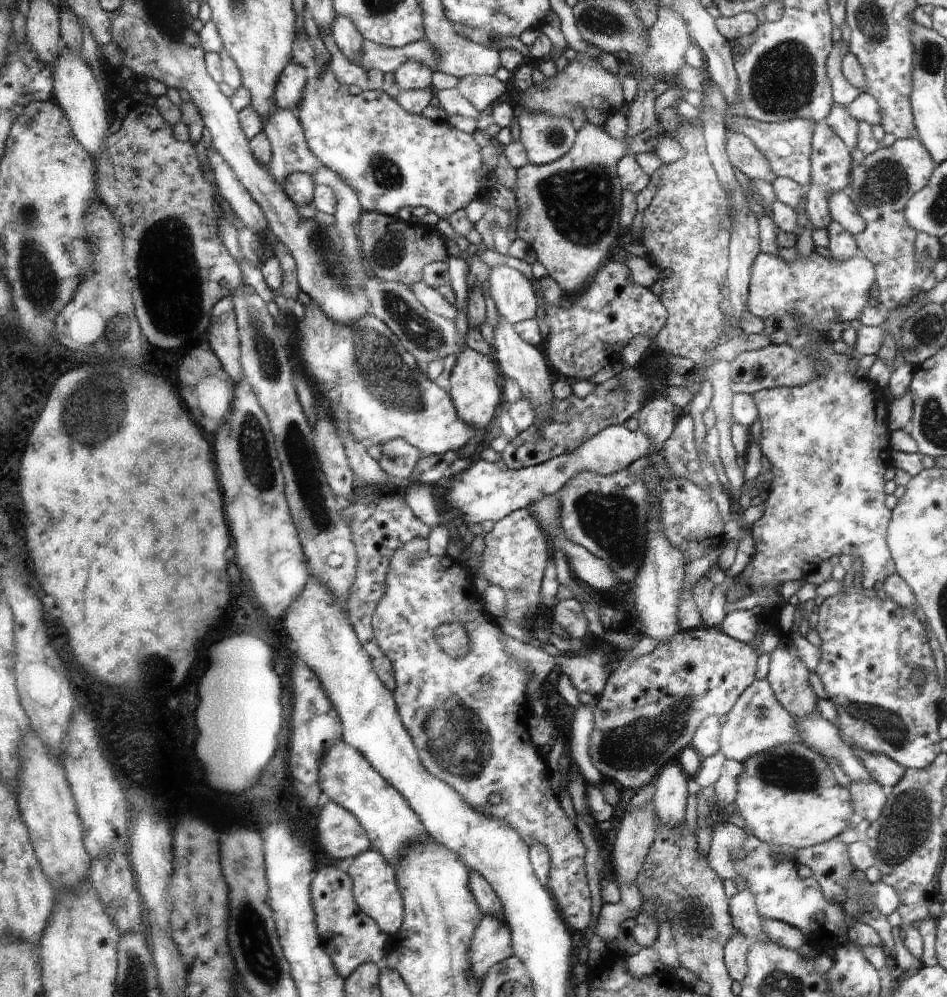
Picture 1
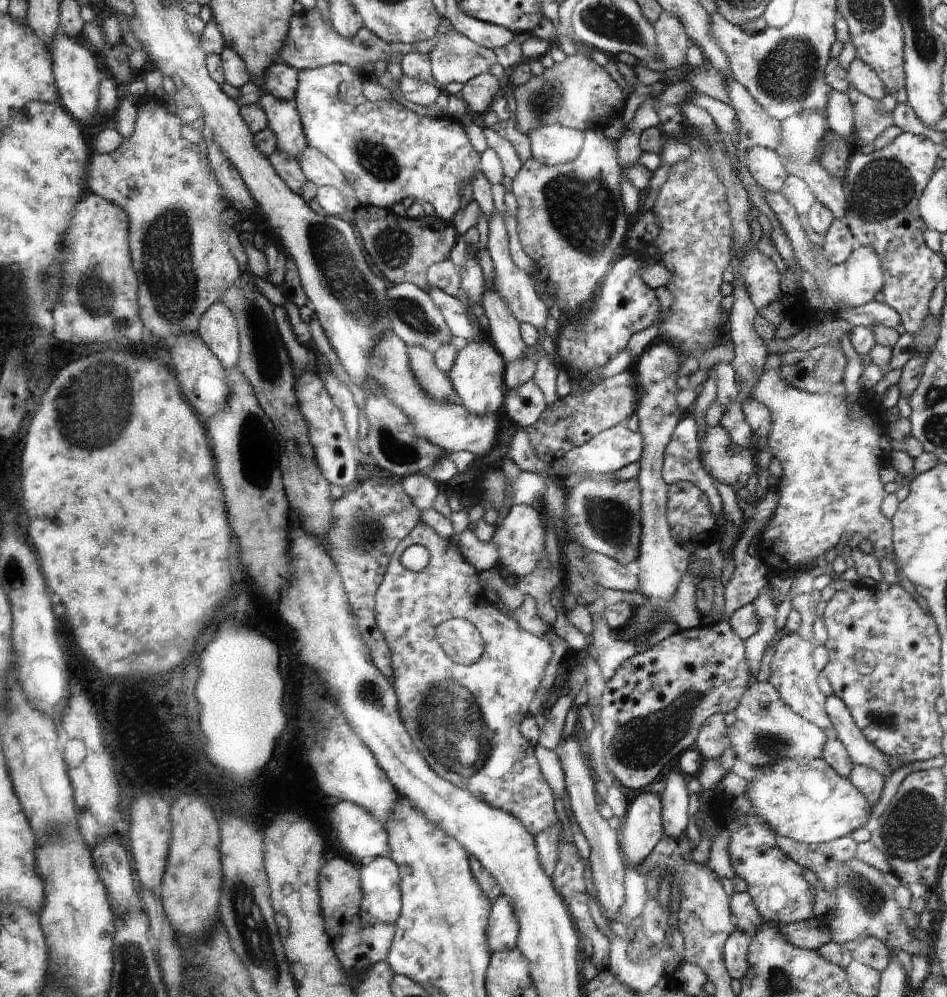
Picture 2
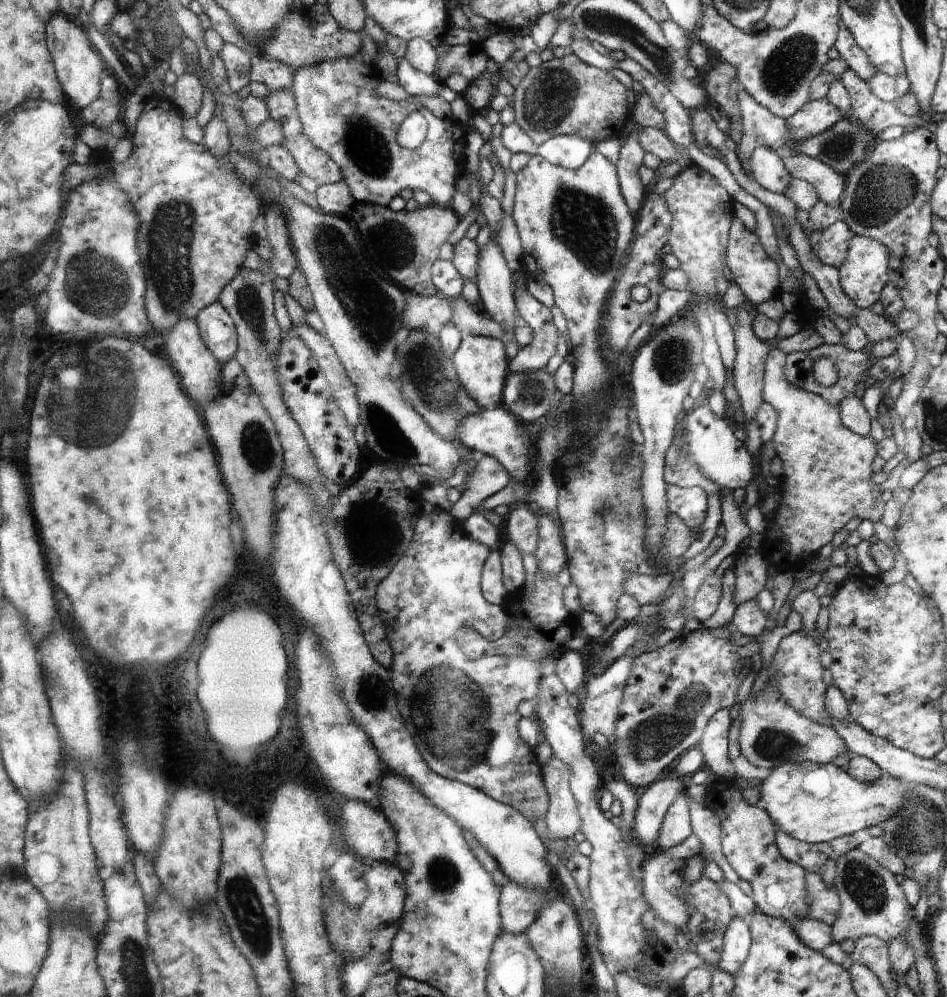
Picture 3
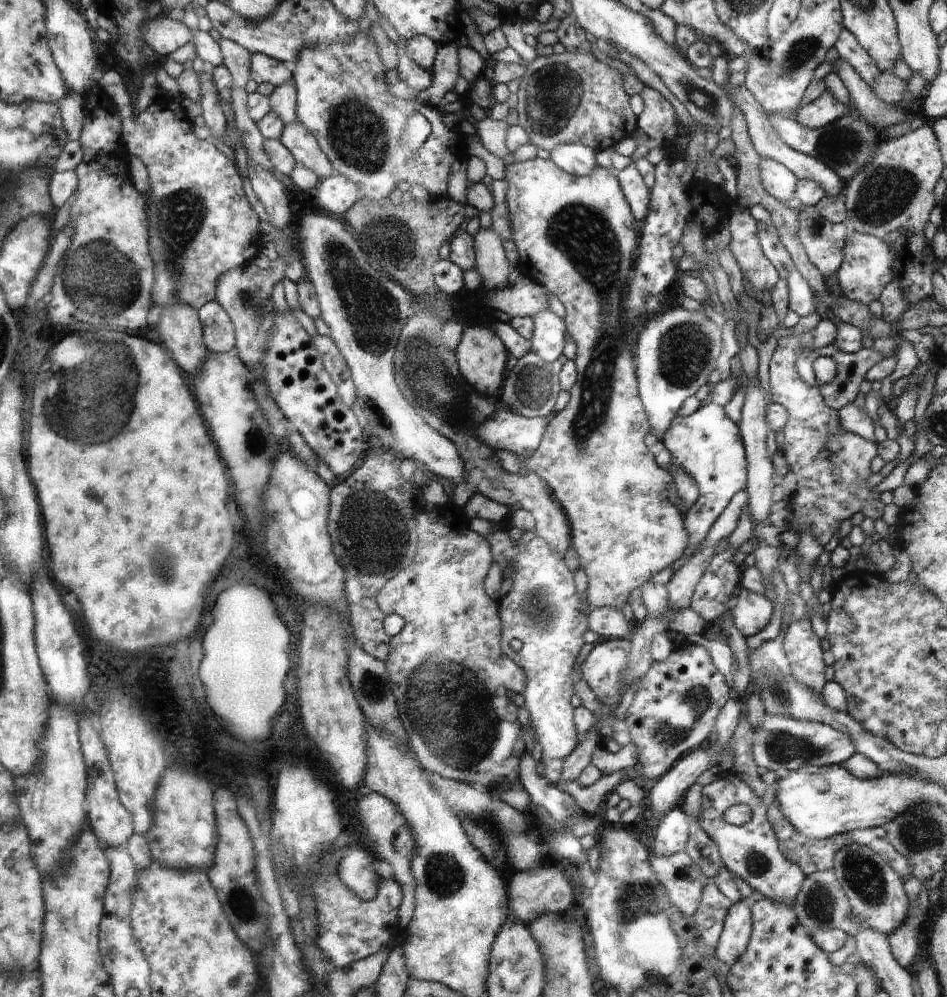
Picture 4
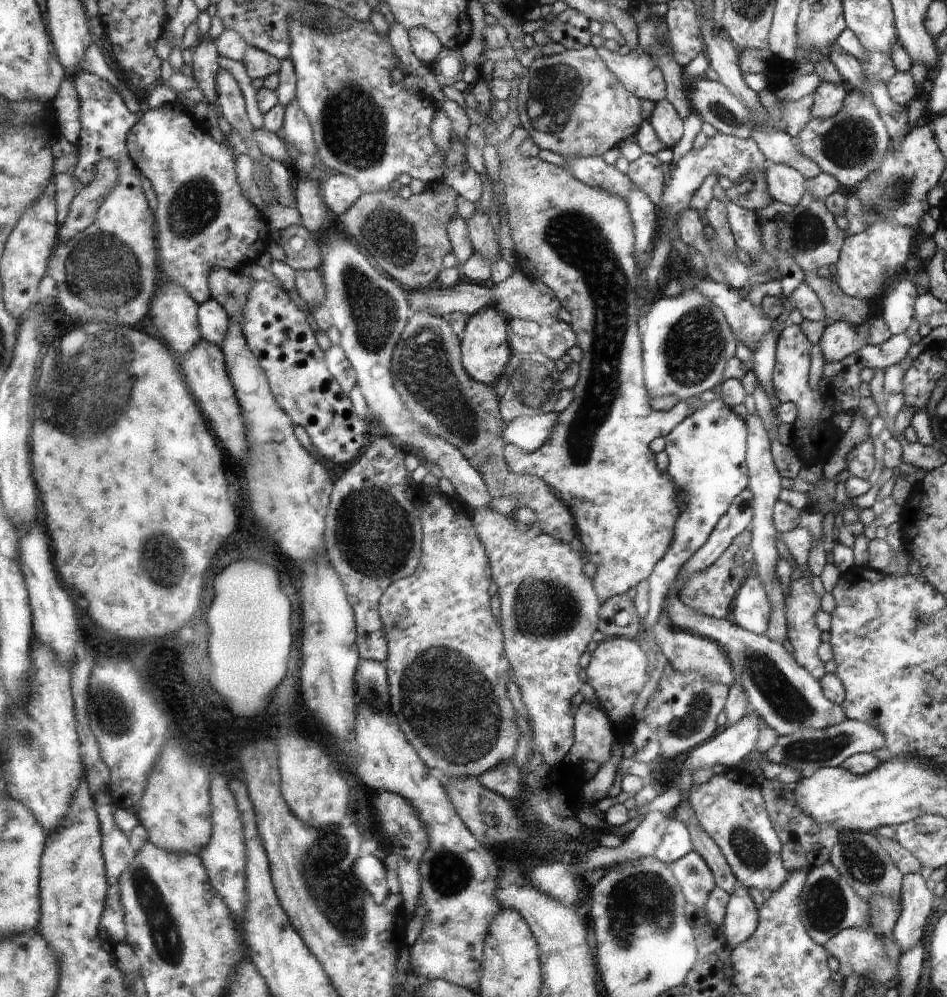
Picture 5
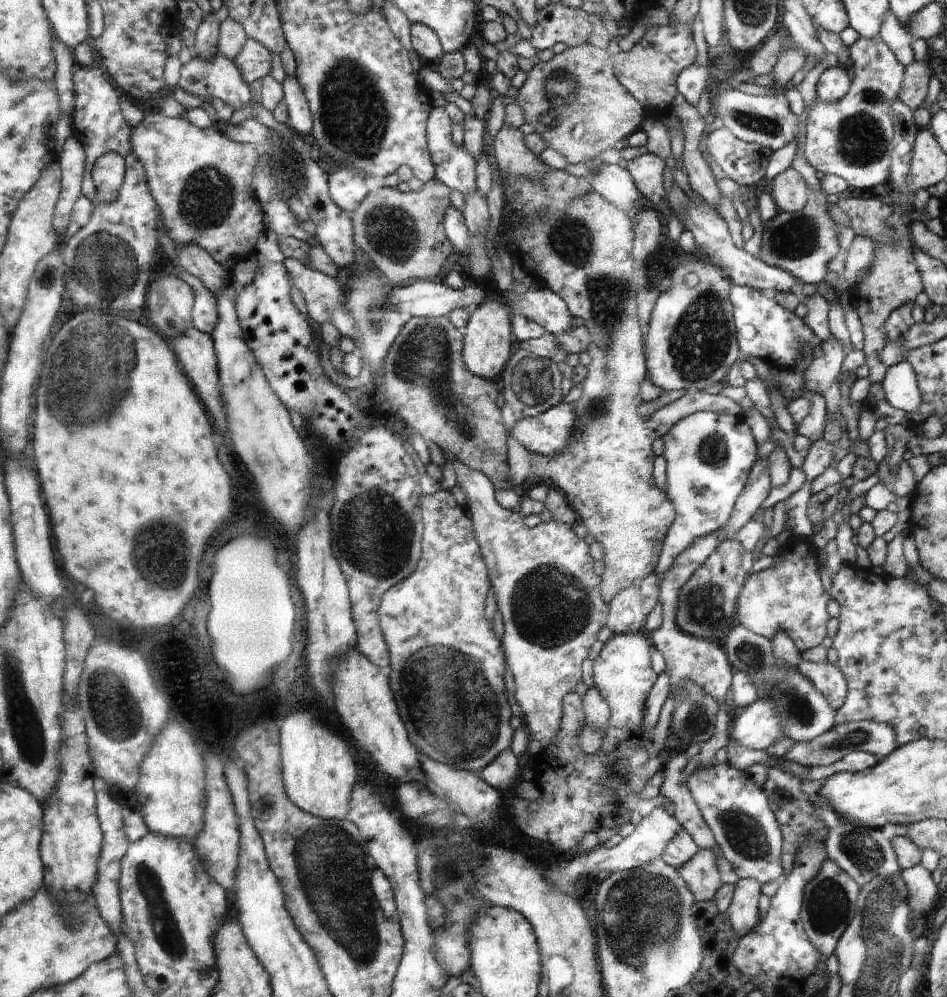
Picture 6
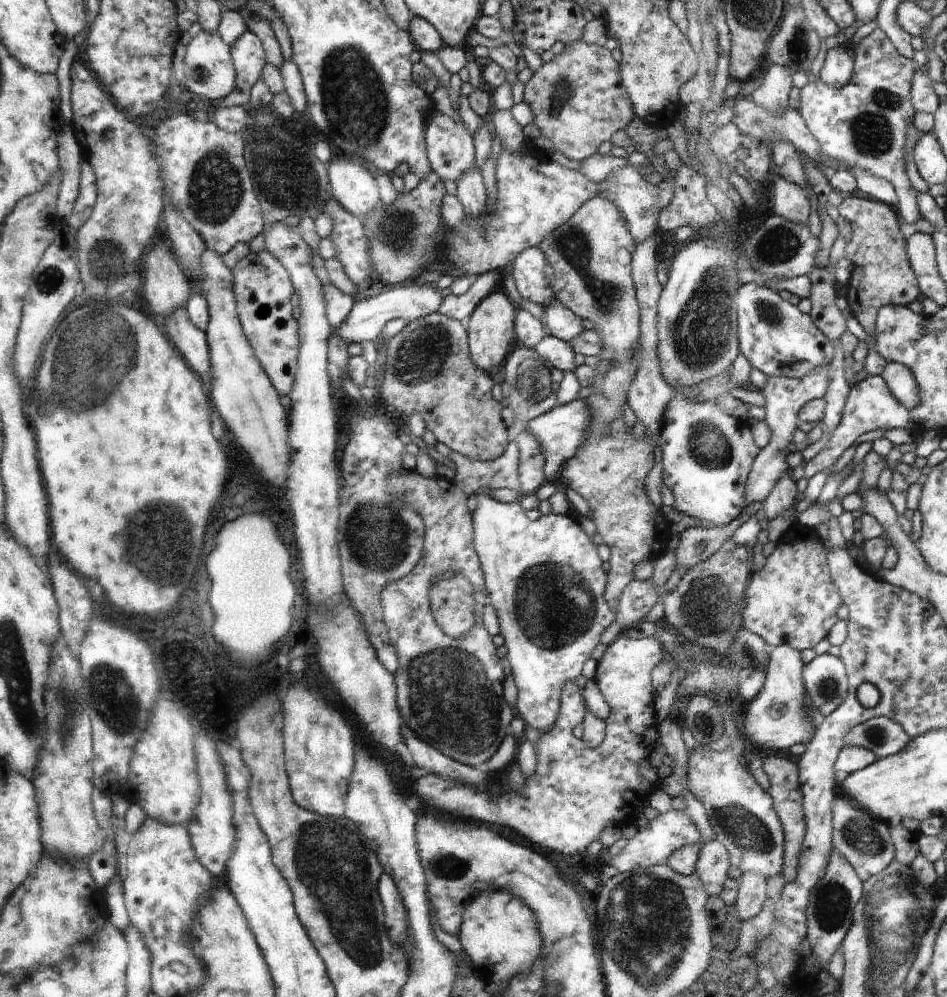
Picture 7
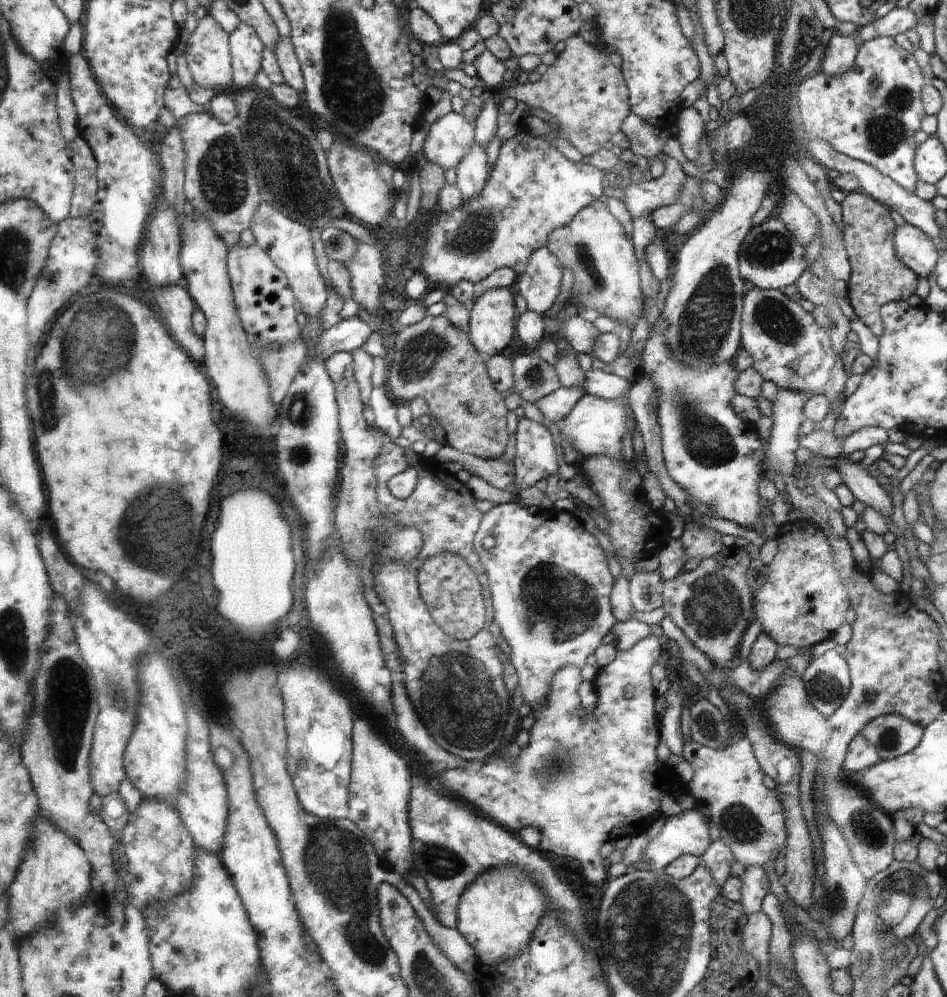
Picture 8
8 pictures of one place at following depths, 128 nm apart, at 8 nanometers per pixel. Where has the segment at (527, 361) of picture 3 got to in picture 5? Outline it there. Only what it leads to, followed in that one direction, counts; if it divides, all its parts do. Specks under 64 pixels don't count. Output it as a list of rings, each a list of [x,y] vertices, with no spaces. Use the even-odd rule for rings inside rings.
[[[554,320],[552,324],[539,324],[541,332],[534,340],[543,355],[552,360],[562,358],[566,352],[577,344],[577,334],[570,324]]]

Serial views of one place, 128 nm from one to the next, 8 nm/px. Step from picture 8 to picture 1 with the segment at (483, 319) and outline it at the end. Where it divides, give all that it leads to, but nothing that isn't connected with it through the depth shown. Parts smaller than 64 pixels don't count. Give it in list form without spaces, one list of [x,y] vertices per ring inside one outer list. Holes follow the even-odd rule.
[[[466,346],[457,354],[456,363],[450,374],[449,394],[456,404],[458,415],[470,426],[476,427],[479,432],[482,432],[484,426],[492,423],[492,414],[496,412],[496,404],[500,398],[496,370],[488,360],[490,357]]]

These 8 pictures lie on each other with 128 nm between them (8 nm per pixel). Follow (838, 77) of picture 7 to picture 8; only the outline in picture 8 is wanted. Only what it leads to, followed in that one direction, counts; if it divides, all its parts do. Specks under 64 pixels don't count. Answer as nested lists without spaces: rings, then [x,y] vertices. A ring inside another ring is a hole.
[[[836,30],[826,47],[821,70],[826,74],[844,74],[854,66],[859,45],[855,35],[845,36]]]

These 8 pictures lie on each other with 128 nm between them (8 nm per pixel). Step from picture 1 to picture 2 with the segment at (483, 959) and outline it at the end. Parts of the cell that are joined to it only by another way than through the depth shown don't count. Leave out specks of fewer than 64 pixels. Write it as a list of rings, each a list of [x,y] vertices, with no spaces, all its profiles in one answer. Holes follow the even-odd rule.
[[[503,894],[492,902],[488,922],[488,944],[490,956],[494,953],[513,950],[517,947],[517,938],[520,934],[520,922],[514,912],[513,903]]]

